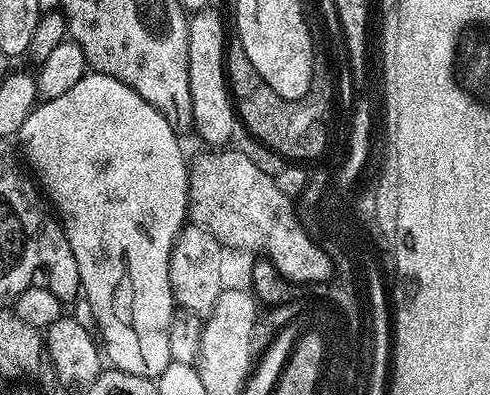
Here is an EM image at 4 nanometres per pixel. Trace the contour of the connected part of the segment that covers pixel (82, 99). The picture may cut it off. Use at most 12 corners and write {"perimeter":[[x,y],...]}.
{"perimeter":[[84,75],[17,134],[106,362],[172,363],[176,128]]}

